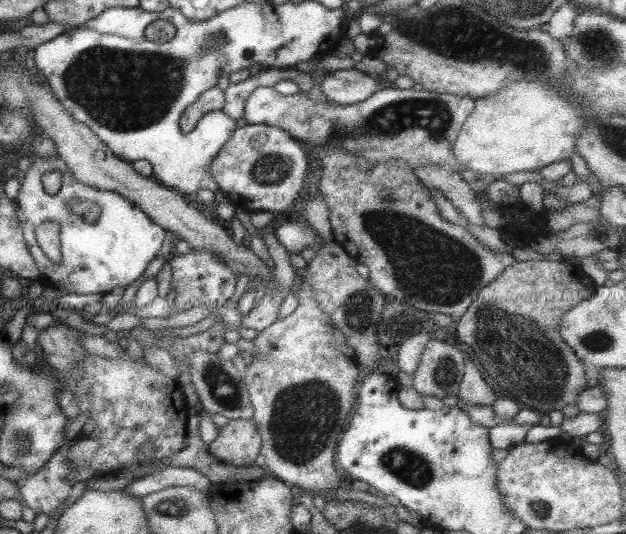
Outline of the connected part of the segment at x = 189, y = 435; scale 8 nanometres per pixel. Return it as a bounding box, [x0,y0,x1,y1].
[156,410,268,484]

